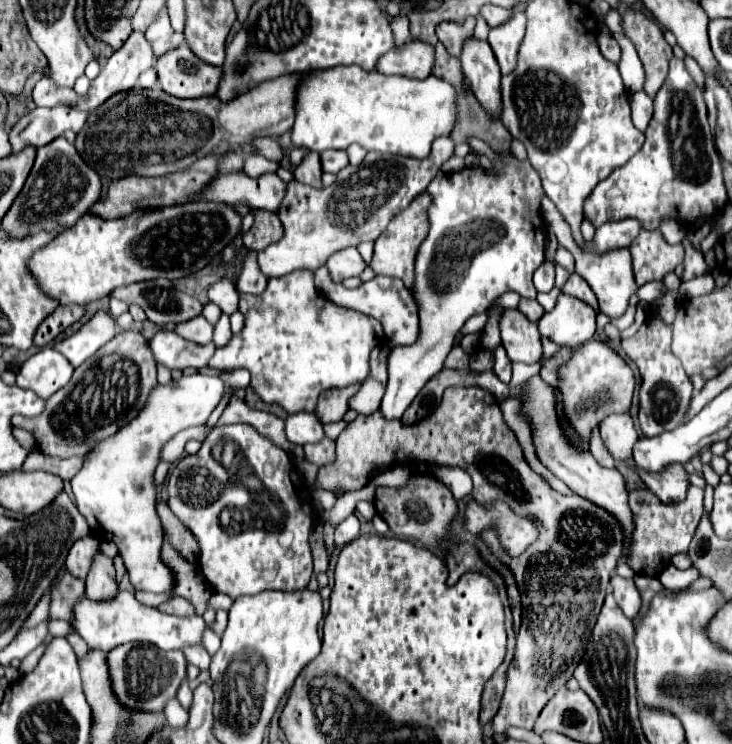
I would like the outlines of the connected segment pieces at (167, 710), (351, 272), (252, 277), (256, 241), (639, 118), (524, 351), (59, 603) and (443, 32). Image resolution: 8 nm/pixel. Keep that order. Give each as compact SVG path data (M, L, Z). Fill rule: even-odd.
M172 698L172 700L168 700L168 704L164 706L164 716L166 716L166 720L168 720L168 724L170 726L174 726L174 728L180 728L180 726L184 726L186 724L186 720L188 720L188 712L182 708L182 704L176 700L176 698Z
M352 246L332 254L326 262L326 268L330 270L330 276L334 282L342 282L344 278L360 276L360 272L366 268L366 262L362 260L360 252Z
M250 252L248 260L244 262L244 270L242 270L242 274L236 282L238 292L258 296L260 292L264 292L266 282L268 280L264 280L264 276L260 276L260 270L258 270L258 264L256 264L256 252Z
M254 210L254 224L242 236L243 244L250 250L264 250L268 244L282 238L282 224L274 212Z
M634 92L634 94L630 94L630 106L632 106L632 122L634 122L634 126L644 132L650 118L652 118L654 100L648 98L646 92Z
M508 310L500 318L500 338L512 362L536 364L542 360L540 332L520 310Z
M66 574L56 590L52 592L50 618L62 618L66 622L74 620L74 606L84 598L84 580Z
M466 18L464 24L440 22L440 24L436 26L436 34L438 34L438 40L446 46L446 50L448 50L452 56L460 56L464 38L466 38L466 36L472 36L474 26L476 26L476 18Z

